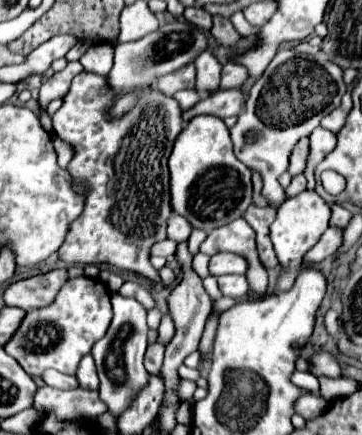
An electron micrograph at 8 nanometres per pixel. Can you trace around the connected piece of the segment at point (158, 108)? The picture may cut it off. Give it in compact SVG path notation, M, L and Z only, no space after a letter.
M83 71L73 79L69 93L63 97L63 105L53 115L53 131L73 149L73 159L67 165L73 189L85 197L85 209L71 223L67 239L59 249L59 259L83 265L109 263L117 269L133 271L159 283L161 277L151 265L151 247L167 239L165 225L173 215L167 159L183 129L183 113L179 103L173 97L163 95L155 85L153 89L141 89L137 105L133 105L125 117L117 117L117 121L109 121L109 105L113 105L113 89L105 85L105 77Z

